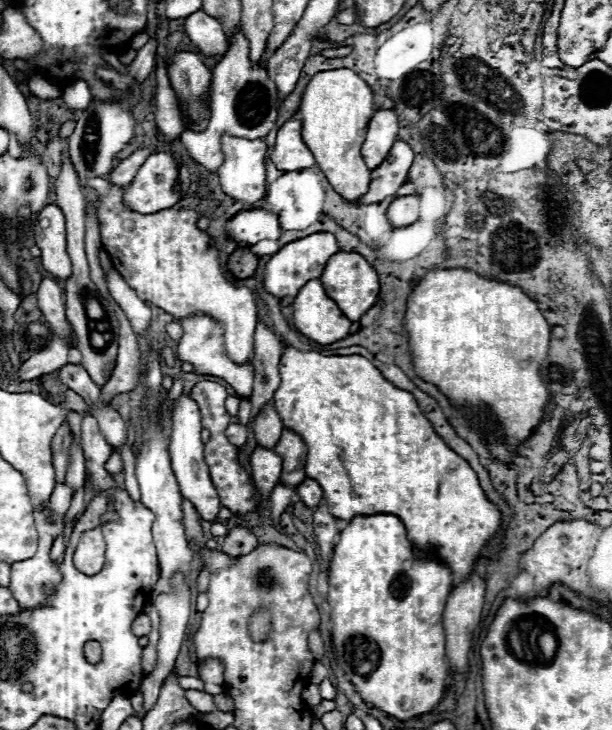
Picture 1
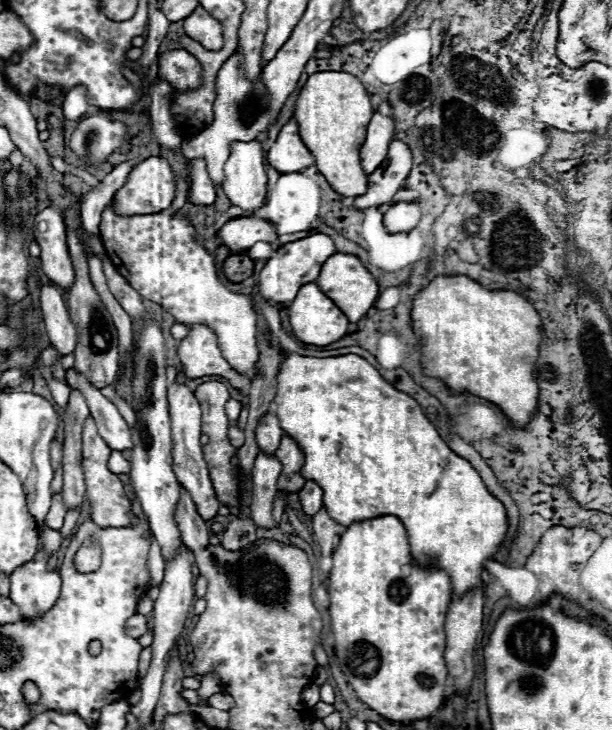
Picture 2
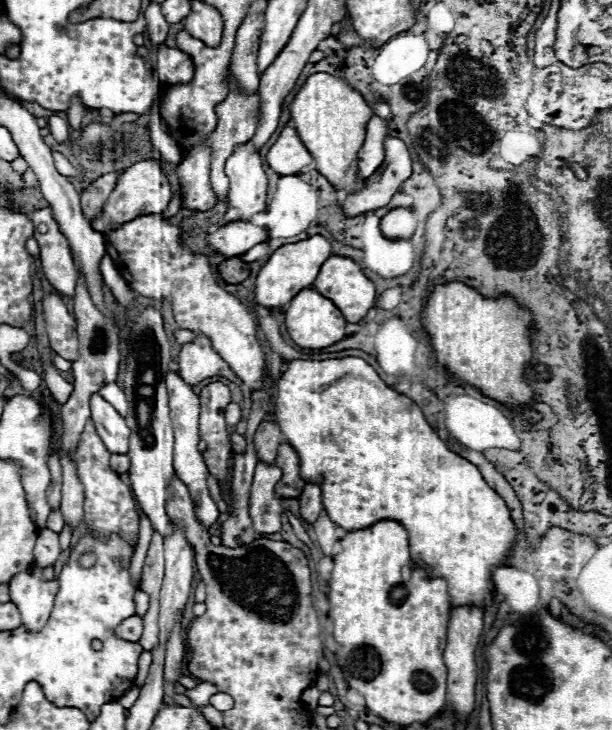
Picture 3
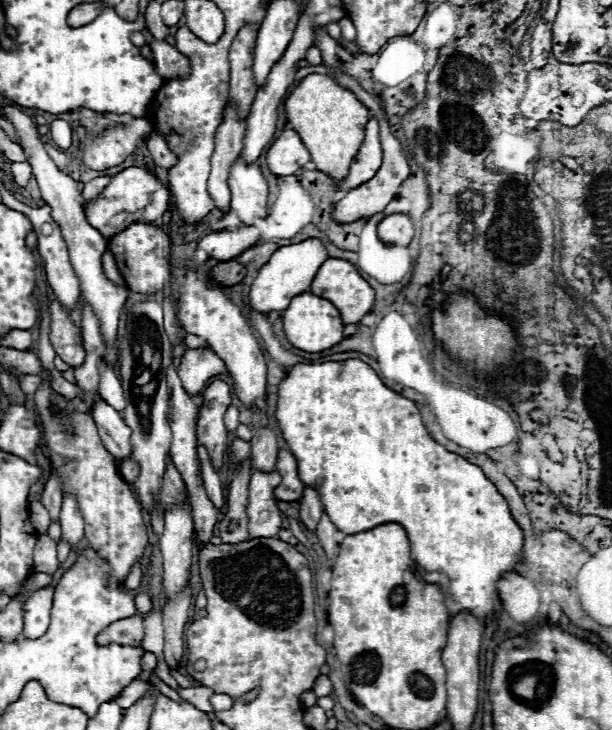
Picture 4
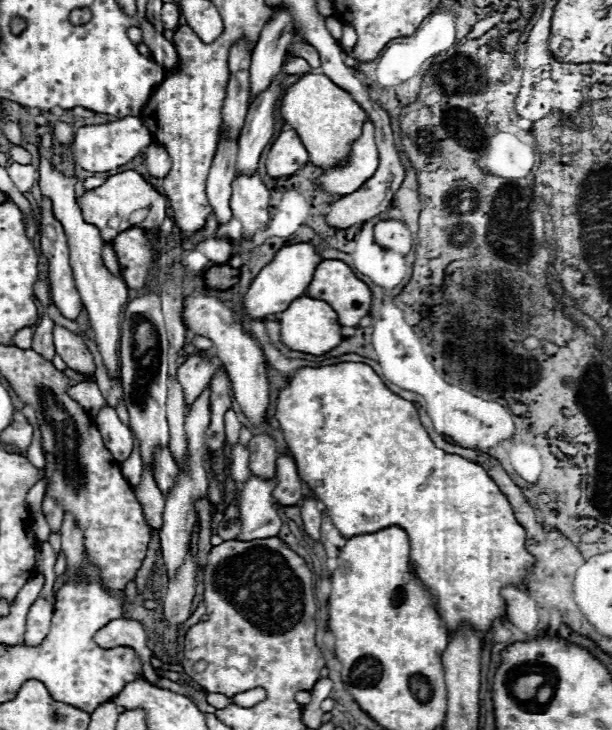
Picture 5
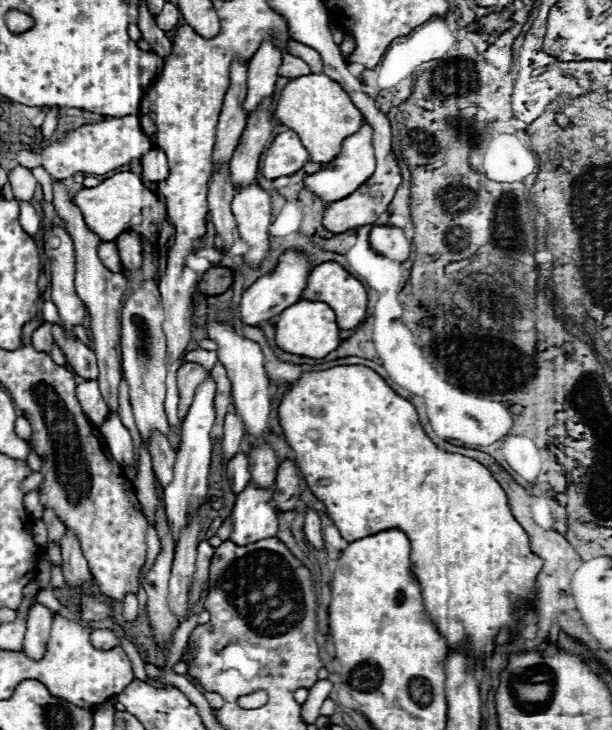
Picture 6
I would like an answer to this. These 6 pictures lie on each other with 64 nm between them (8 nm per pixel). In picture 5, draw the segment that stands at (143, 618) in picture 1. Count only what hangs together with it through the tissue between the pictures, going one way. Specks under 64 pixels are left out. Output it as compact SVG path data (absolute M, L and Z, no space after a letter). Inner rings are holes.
M126 618L112 620L96 632L94 642L100 648L112 648L112 646L130 646L130 648L134 648L140 654L142 672L144 672L146 680L150 680L150 682L158 680L158 676L154 674L154 670L150 666L152 650L146 646L146 632L144 632L140 622L126 620Z

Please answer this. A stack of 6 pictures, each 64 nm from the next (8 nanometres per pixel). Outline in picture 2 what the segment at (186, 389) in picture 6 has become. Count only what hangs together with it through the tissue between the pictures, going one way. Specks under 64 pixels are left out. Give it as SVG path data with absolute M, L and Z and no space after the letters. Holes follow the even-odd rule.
M190 326L188 336L178 346L178 358L182 362L186 378L204 378L204 376L222 376L234 388L244 390L250 386L250 380L238 374L220 354L216 336L206 326Z

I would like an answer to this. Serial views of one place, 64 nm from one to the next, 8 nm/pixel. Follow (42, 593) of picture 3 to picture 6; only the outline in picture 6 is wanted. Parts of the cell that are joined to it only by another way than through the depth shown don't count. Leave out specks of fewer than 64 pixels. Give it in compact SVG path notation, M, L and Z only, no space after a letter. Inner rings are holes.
M34 604L30 608L30 618L28 618L28 632L24 638L24 652L28 658L44 658L48 638L50 638L50 624L52 624L52 612L44 608L42 604Z

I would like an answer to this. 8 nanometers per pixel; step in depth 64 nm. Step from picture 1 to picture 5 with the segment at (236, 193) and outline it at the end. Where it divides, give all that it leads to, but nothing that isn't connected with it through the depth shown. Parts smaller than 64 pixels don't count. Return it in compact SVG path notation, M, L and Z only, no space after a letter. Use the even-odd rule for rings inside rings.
M238 176L232 182L232 212L242 222L242 236L254 240L262 226L268 224L270 190L262 184L260 176Z

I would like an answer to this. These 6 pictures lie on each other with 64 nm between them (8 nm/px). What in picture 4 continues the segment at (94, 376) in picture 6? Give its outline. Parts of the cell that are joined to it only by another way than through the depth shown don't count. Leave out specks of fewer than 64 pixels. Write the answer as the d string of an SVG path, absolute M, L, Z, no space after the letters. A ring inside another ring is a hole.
M50 302L50 342L56 354L72 368L84 364L84 344L80 338L80 330L70 320L70 314L58 302Z

